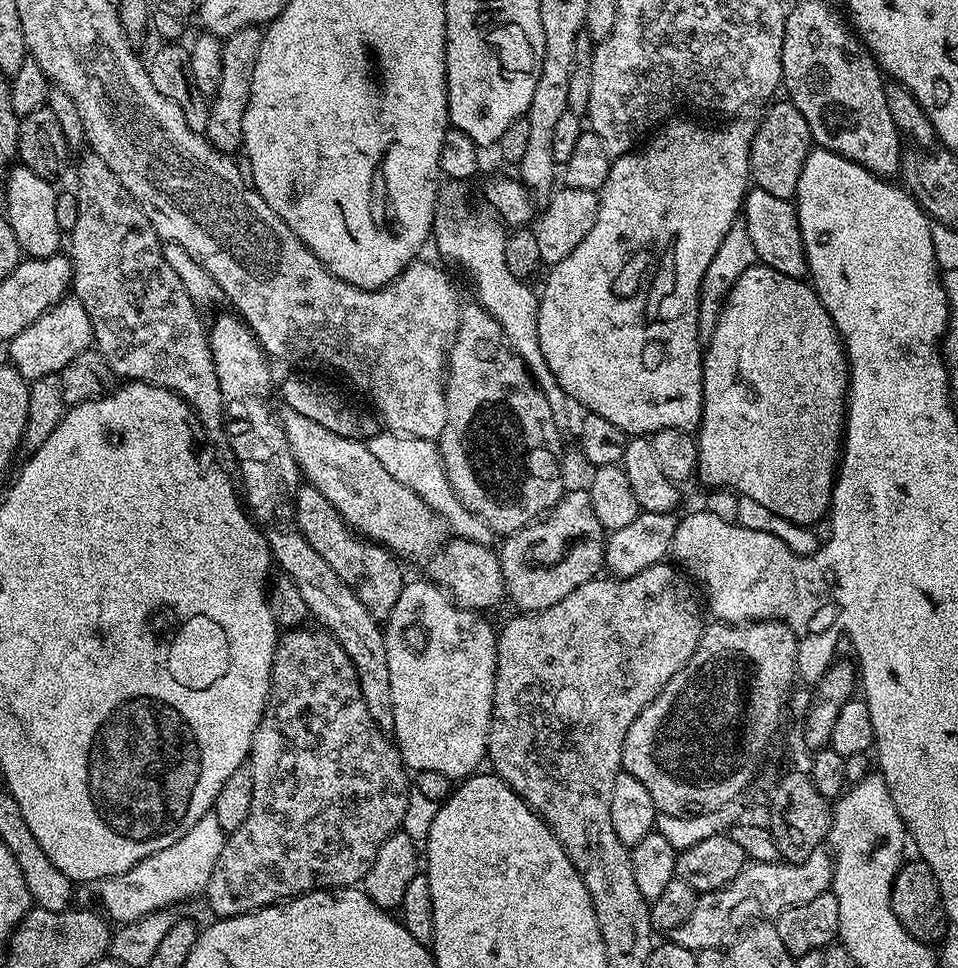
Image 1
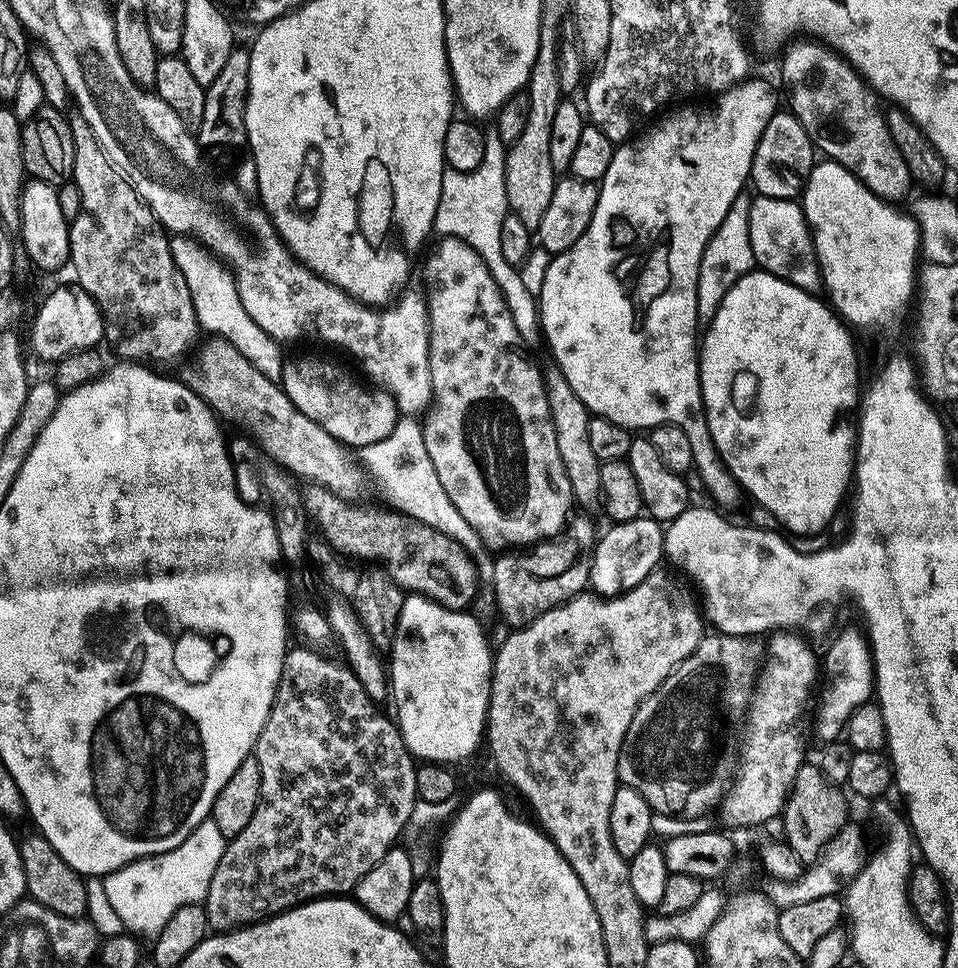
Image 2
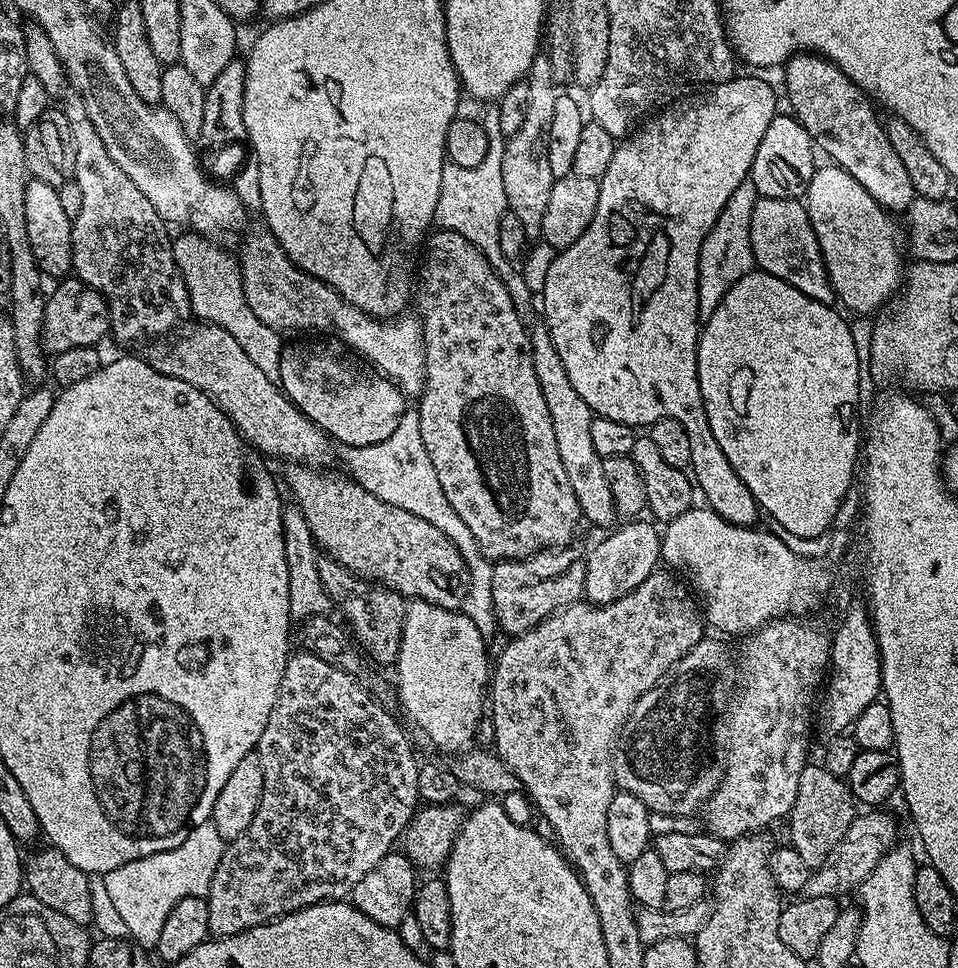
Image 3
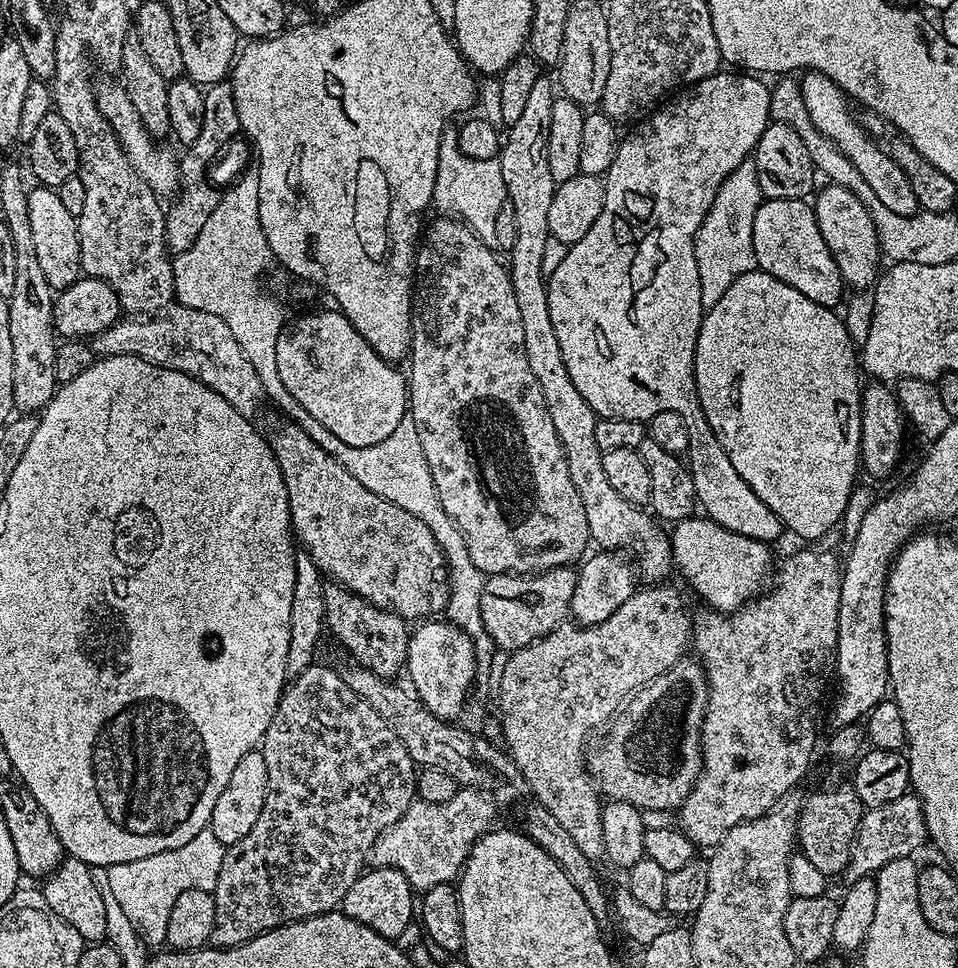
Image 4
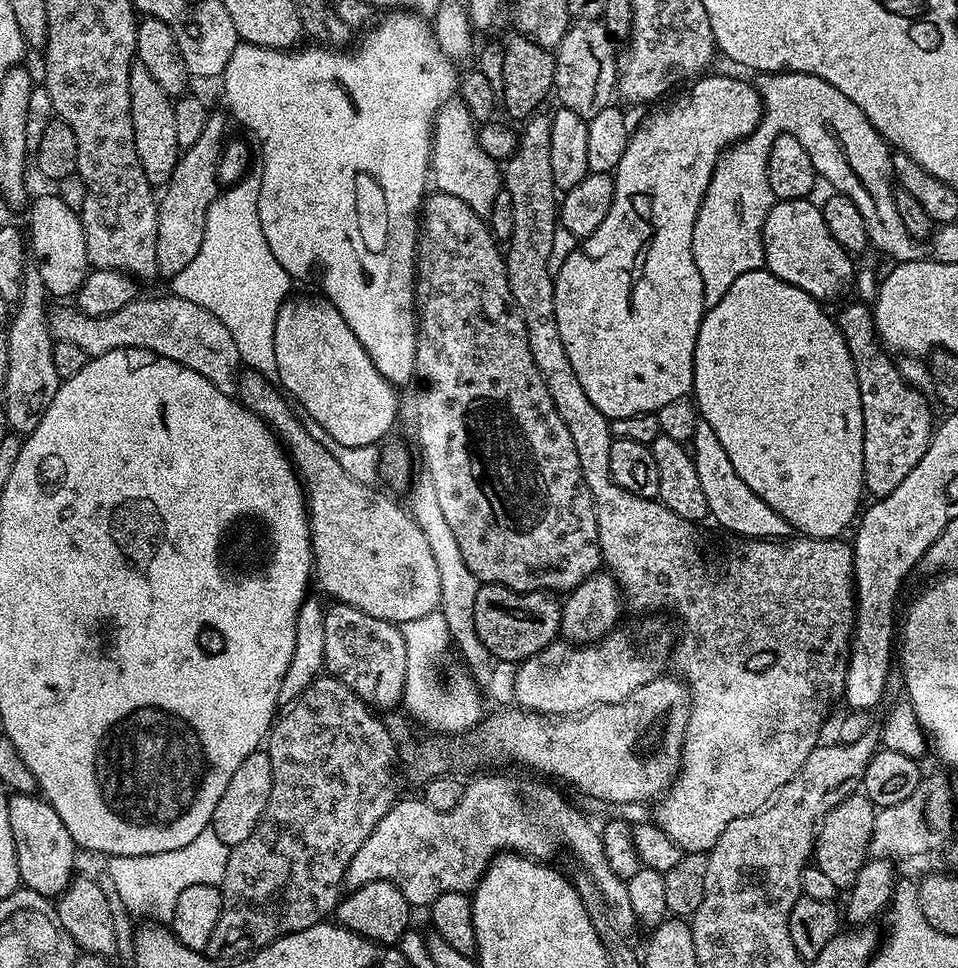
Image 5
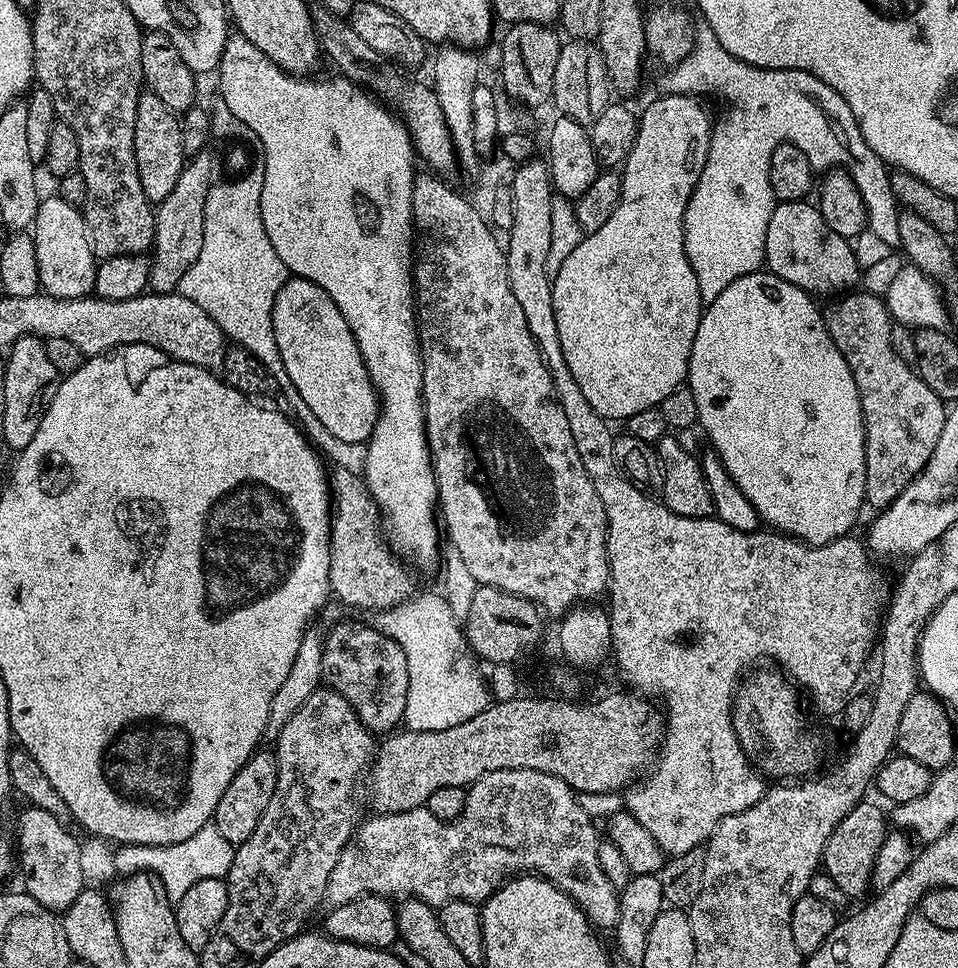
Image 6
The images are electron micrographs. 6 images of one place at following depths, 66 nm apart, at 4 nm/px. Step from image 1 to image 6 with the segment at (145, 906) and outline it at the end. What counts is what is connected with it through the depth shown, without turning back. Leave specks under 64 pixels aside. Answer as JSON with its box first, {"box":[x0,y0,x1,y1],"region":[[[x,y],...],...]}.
{"box":[112,822,236,902],"region":[[[209,822],[202,830],[198,830],[198,834],[186,838],[186,842],[174,842],[166,846],[125,844],[115,850],[117,851],[116,857],[113,858],[112,864],[120,871],[120,874],[149,874],[148,872],[153,872],[160,879],[161,886],[159,885],[159,887],[162,889],[163,895],[167,896],[169,901],[172,902],[180,900],[182,894],[186,894],[186,890],[190,890],[190,886],[194,886],[194,882],[202,882],[202,878],[227,877],[236,853],[233,844],[226,842],[226,838],[222,838],[222,834],[218,834],[215,823],[212,822]]]}

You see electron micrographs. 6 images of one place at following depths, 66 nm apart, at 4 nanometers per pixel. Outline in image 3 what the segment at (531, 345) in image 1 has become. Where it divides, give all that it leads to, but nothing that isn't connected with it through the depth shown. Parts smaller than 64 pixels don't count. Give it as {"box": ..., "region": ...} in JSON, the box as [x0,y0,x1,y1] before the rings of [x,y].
{"box":[434,158,534,313],"region":[[[489,158],[478,162],[478,166],[458,166],[457,164],[445,163],[440,175],[440,193],[438,194],[438,206],[434,224],[437,229],[454,234],[462,234],[466,242],[470,242],[478,249],[490,262],[492,269],[500,275],[514,306],[521,312],[527,313],[527,308],[534,300],[534,294],[526,286],[523,275],[518,271],[517,265],[513,261],[507,260],[502,254],[502,249],[498,247],[498,222],[502,222],[502,214],[508,211],[506,202],[506,186],[502,186],[502,162],[499,158]]]}

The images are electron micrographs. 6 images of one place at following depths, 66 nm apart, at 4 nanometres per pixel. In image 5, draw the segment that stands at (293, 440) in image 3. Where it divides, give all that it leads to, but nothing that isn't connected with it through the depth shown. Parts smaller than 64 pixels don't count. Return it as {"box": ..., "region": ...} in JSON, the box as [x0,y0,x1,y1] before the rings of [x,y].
{"box":[48,294,242,394],"region":[[[171,294],[156,296],[153,300],[143,300],[137,298],[131,300],[122,310],[114,310],[114,314],[105,316],[88,316],[75,306],[69,308],[52,308],[48,313],[48,329],[51,330],[56,340],[74,342],[90,358],[101,356],[110,350],[119,348],[143,348],[146,352],[151,352],[153,357],[162,360],[173,360],[190,370],[198,370],[202,378],[214,382],[220,392],[229,394],[235,393],[238,388],[238,377],[242,371],[242,361],[238,346],[234,346],[234,338],[210,310],[202,310],[202,306],[194,306],[194,302],[186,302],[186,298],[178,298]]]}

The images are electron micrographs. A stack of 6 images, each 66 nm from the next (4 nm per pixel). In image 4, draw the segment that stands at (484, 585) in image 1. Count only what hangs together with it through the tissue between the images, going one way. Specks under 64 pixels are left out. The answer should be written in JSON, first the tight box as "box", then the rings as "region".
{"box":[266,420,448,622],"region":[[[288,420],[282,426],[274,427],[266,434],[268,444],[271,446],[272,452],[275,454],[279,468],[282,470],[283,481],[286,482],[288,505],[291,508],[291,520],[293,533],[304,542],[305,551],[311,554],[314,564],[318,566],[321,573],[341,584],[343,588],[348,588],[354,594],[358,594],[362,598],[366,598],[374,606],[379,608],[388,608],[392,612],[403,616],[405,621],[420,622],[425,618],[436,618],[447,609],[448,606],[448,563],[442,554],[442,550],[438,546],[438,542],[434,538],[434,534],[430,530],[430,526],[426,526],[426,522],[422,522],[418,518],[414,518],[414,514],[406,514],[406,510],[402,510],[402,506],[394,506],[394,502],[386,502],[386,498],[382,498],[378,494],[374,494],[374,490],[366,490],[366,486],[362,486],[362,482],[358,482],[358,478],[354,478],[354,474],[350,474],[350,470],[346,470],[346,466],[342,466],[342,462],[338,462],[334,457],[325,452],[321,446],[318,446],[301,427],[295,422]]]}

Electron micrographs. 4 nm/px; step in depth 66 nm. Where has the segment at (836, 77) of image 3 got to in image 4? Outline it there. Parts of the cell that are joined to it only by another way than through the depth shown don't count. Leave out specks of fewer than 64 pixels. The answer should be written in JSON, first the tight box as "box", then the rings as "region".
{"box":[798,71,921,215],"region":[[[805,71],[799,77],[798,83],[802,98],[806,102],[806,110],[814,126],[823,136],[832,141],[833,146],[841,154],[850,158],[858,174],[862,174],[870,190],[874,190],[878,202],[882,202],[886,210],[894,210],[894,214],[917,215],[921,211],[921,206],[918,198],[914,198],[914,190],[906,174],[902,174],[902,166],[898,166],[898,162],[894,162],[894,158],[890,158],[890,154],[881,145],[880,148],[876,145],[877,137],[869,132],[861,121],[860,124],[856,121],[856,116],[852,113],[853,105],[844,91],[830,77],[823,76],[821,72]]]}

